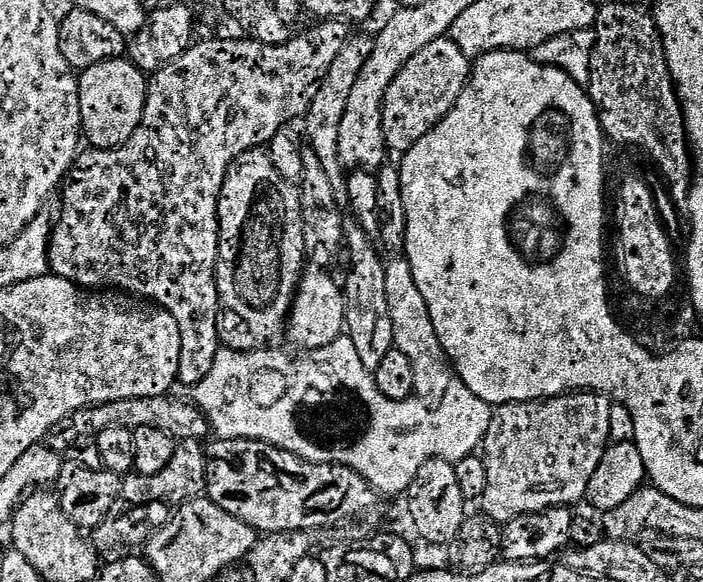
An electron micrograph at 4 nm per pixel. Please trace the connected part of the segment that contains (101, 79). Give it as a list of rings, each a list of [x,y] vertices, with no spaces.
[[[128,58],[119,60],[107,60],[101,64],[95,64],[83,69],[79,73],[78,83],[80,86],[80,126],[85,141],[93,144],[96,150],[113,150],[119,144],[124,144],[136,131],[140,124],[145,123],[144,107],[148,101],[148,85],[145,73],[136,68],[136,65]]]

